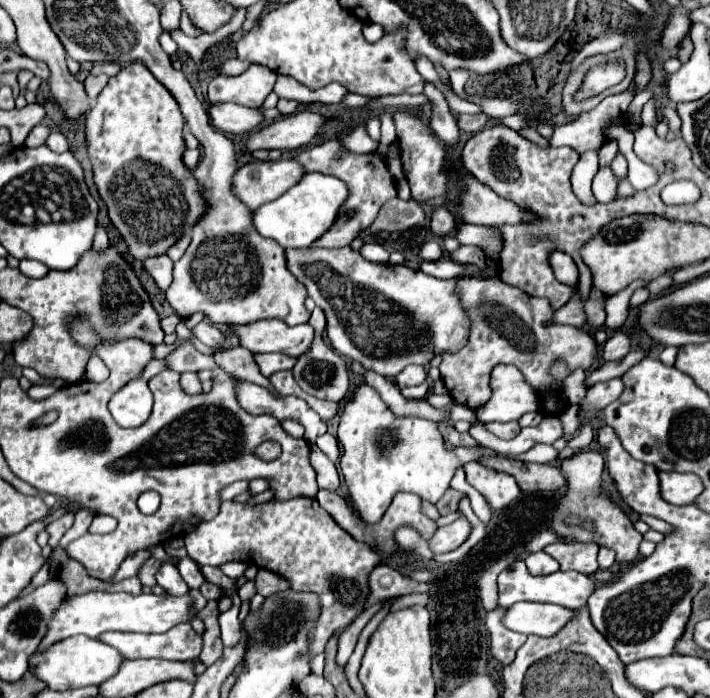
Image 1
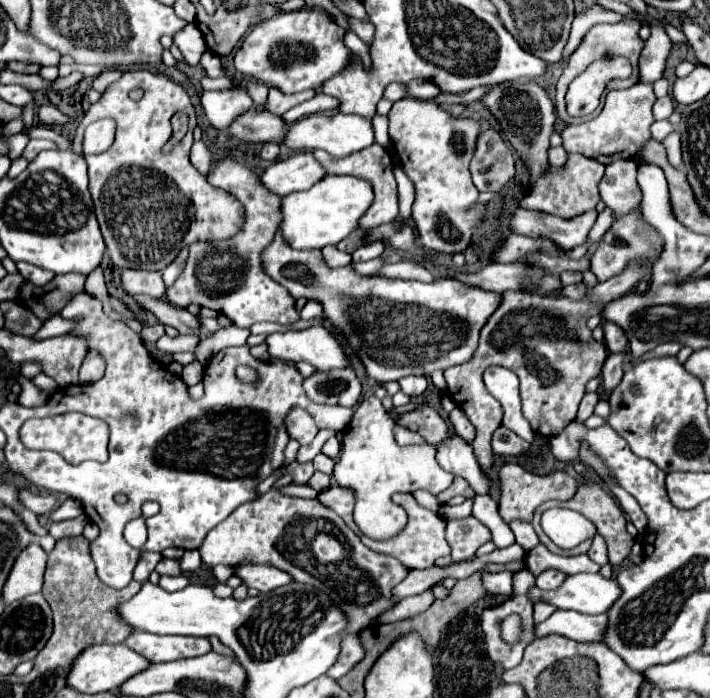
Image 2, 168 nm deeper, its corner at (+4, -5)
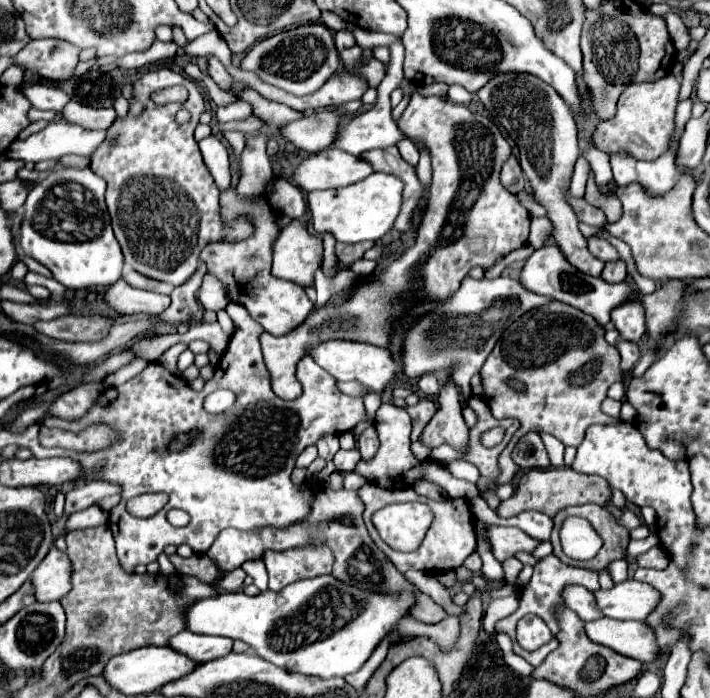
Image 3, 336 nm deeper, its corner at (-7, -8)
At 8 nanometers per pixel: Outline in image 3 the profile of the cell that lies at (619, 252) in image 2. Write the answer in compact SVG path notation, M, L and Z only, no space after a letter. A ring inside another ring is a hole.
M619 258L619 260L605 262L601 278L607 280L607 282L623 282L623 280L627 280L627 264L625 264L625 260Z

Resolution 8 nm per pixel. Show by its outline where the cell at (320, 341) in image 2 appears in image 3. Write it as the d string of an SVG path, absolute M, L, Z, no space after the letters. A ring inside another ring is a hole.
M327 340L323 344L315 344L307 348L307 356L311 356L321 368L325 368L333 378L351 382L357 380L365 384L367 388L381 392L385 386L391 384L393 374L397 370L397 364L393 362L391 354L385 348L367 344L367 342L351 342L351 340Z

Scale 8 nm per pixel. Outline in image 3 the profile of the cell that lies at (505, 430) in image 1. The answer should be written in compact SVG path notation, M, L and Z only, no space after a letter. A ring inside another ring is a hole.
M529 432L517 442L511 458L521 468L549 468L549 458L537 432Z

